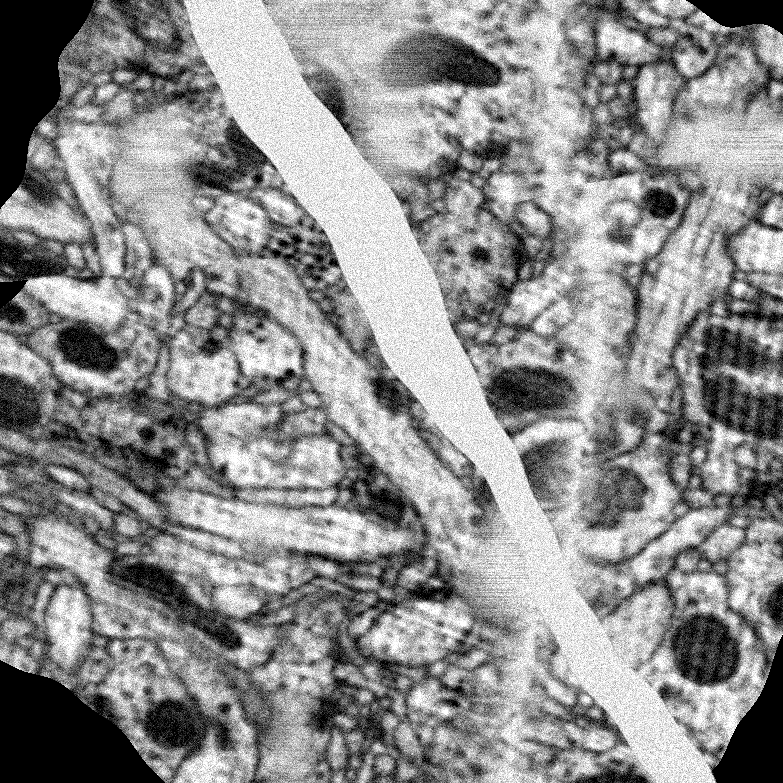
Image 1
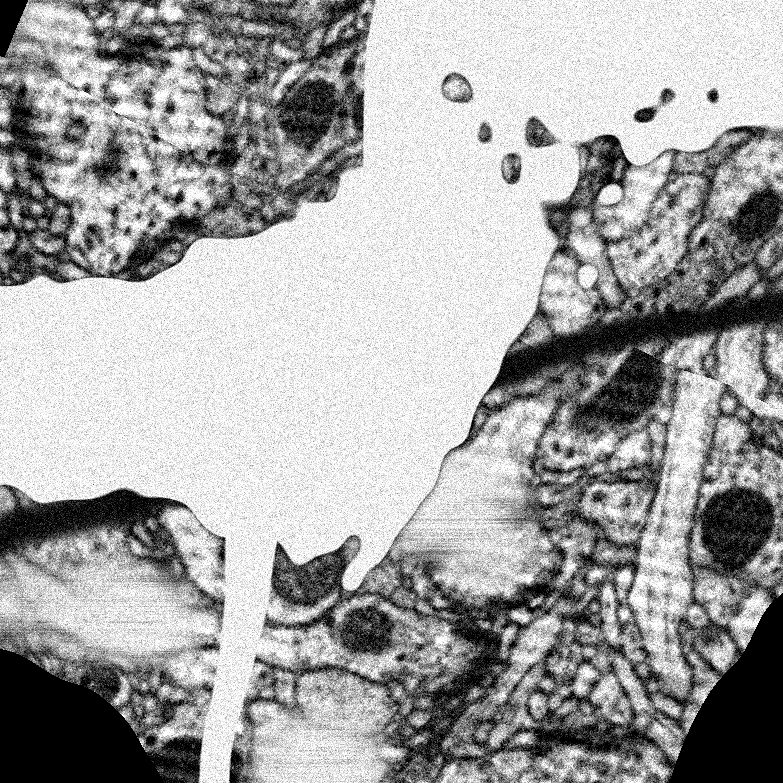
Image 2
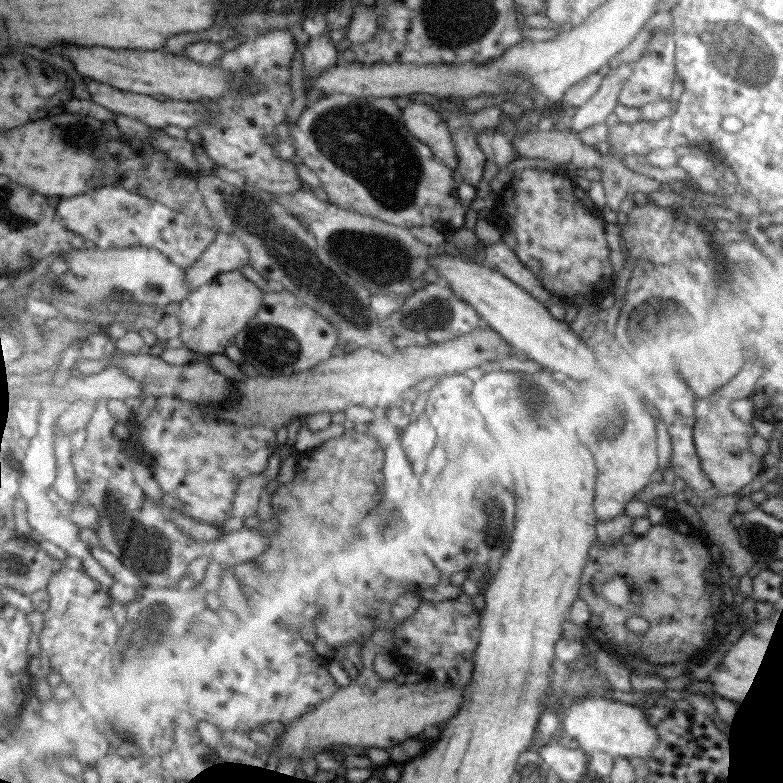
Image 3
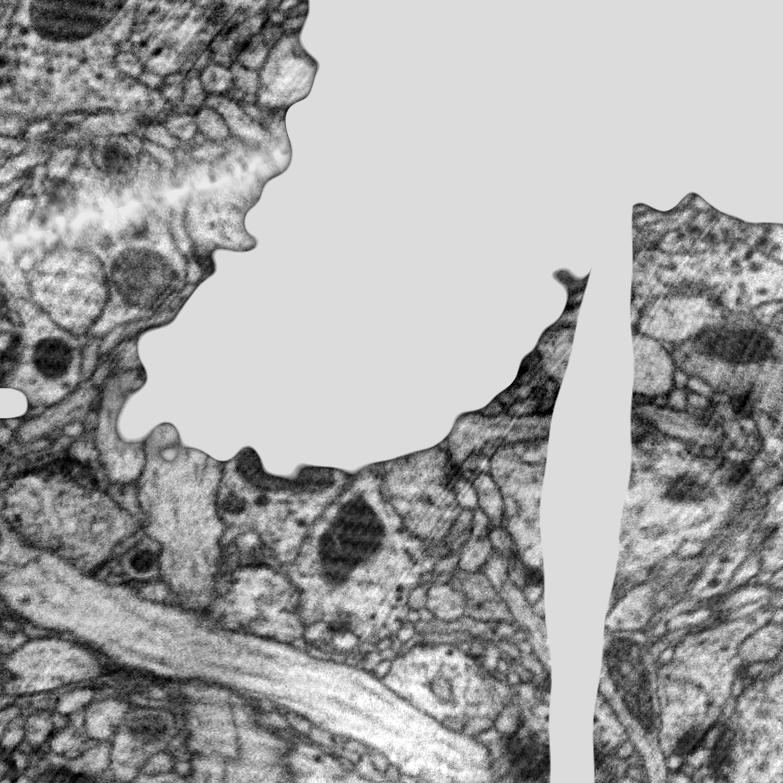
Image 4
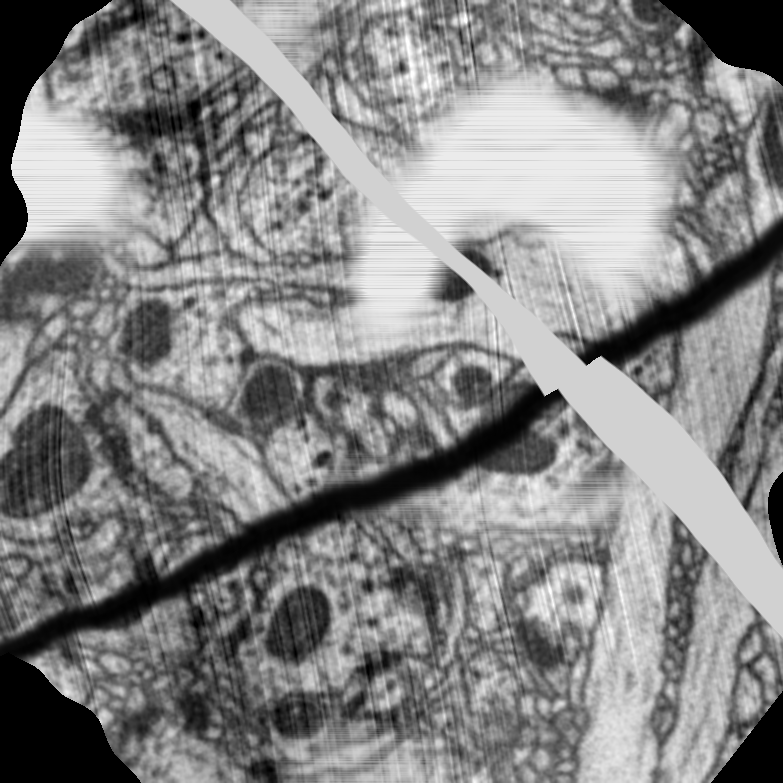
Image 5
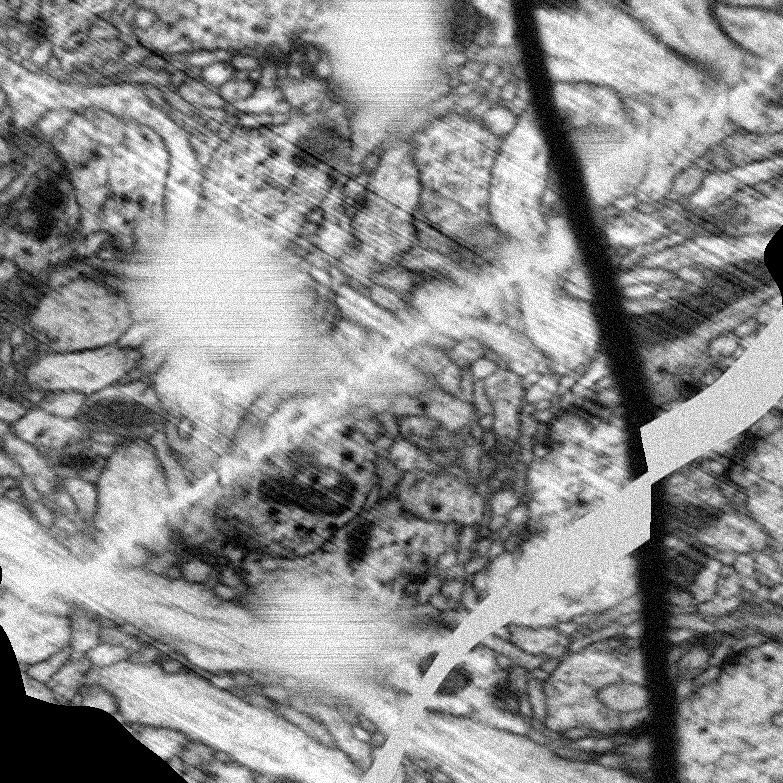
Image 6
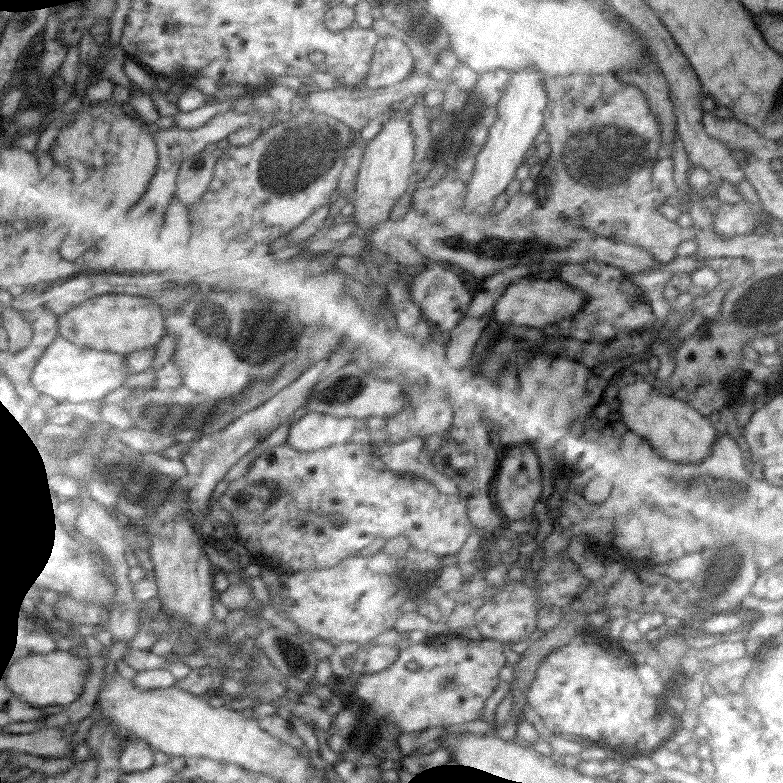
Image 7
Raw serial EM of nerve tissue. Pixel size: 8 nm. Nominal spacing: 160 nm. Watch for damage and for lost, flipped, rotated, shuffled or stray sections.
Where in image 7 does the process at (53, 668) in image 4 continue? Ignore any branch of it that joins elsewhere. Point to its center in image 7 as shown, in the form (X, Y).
(56, 680)

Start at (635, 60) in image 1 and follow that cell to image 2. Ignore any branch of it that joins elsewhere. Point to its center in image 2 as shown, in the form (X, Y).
(1, 235)

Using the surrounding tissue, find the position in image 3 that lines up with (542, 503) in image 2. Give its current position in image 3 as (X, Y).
(488, 211)

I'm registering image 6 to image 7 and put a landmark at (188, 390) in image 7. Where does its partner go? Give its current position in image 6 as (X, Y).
(157, 389)

